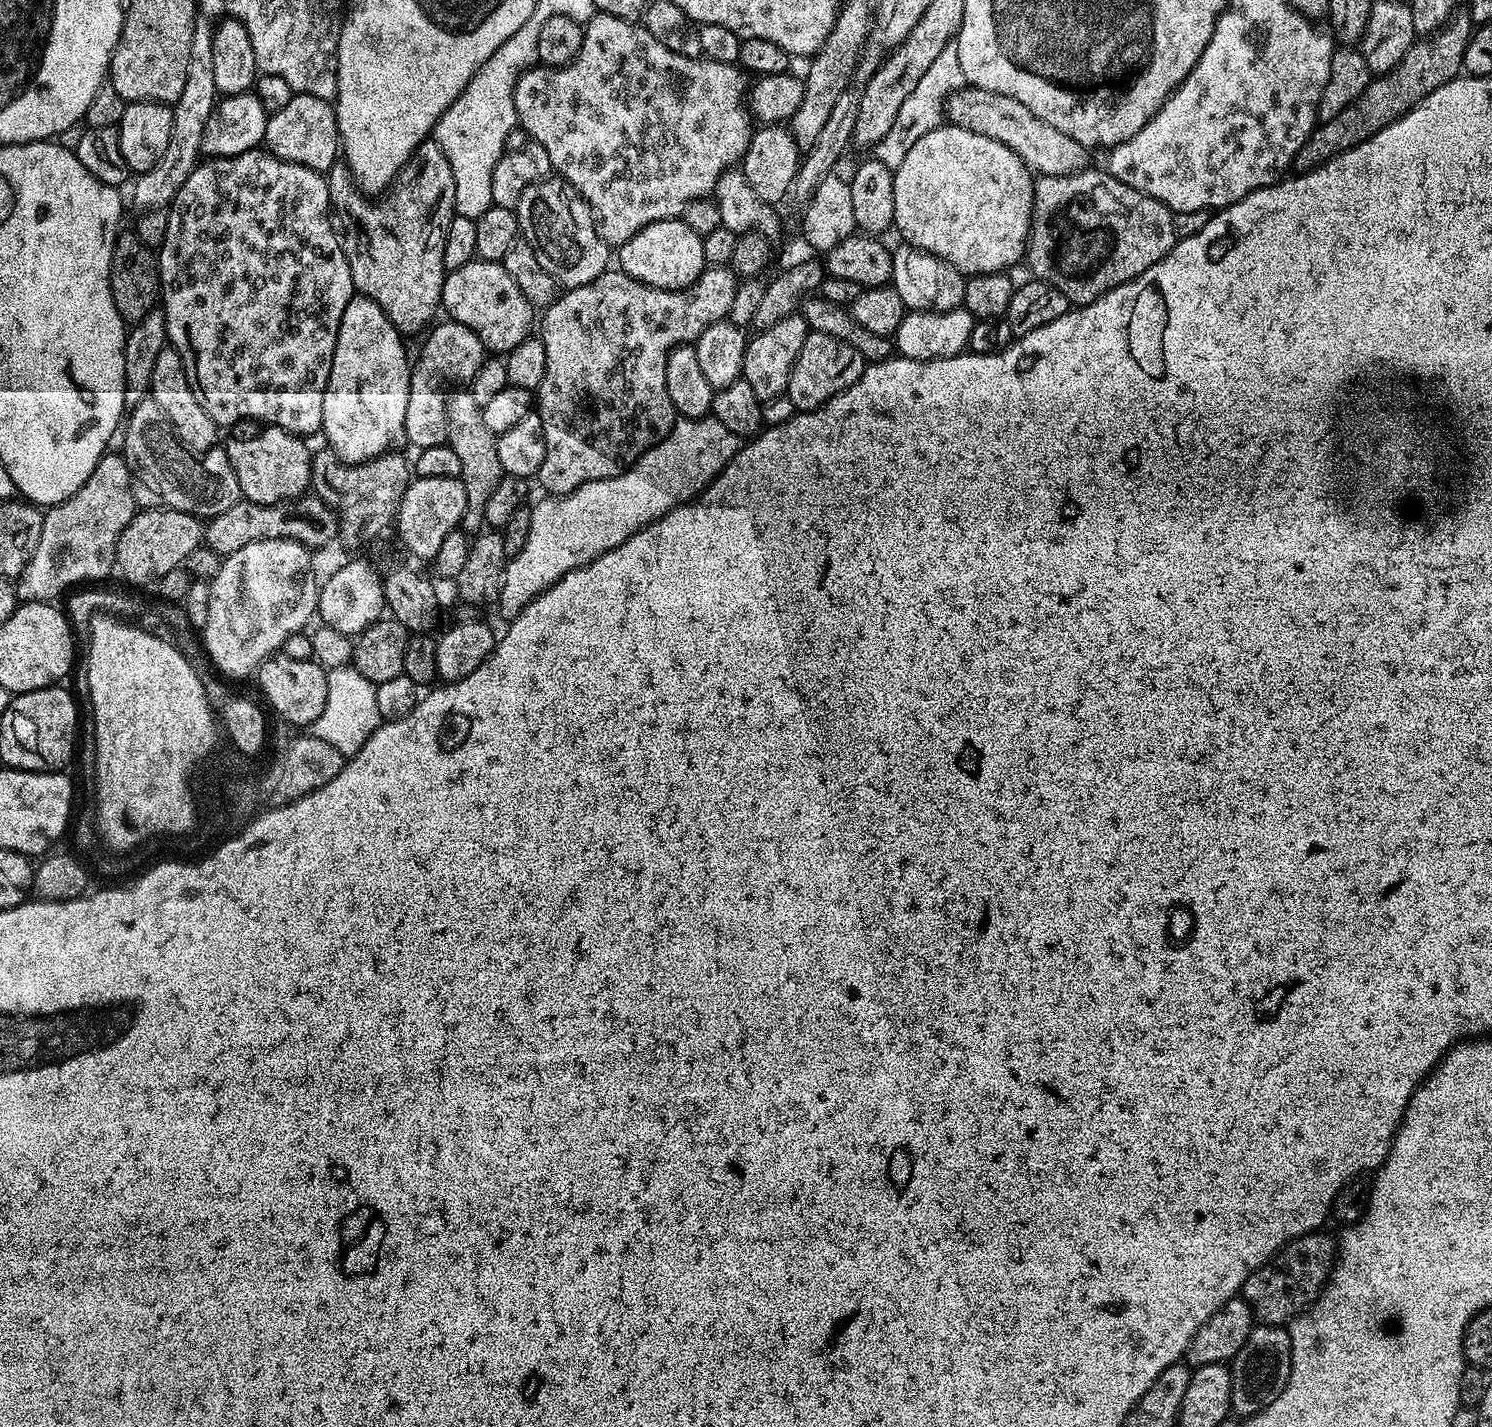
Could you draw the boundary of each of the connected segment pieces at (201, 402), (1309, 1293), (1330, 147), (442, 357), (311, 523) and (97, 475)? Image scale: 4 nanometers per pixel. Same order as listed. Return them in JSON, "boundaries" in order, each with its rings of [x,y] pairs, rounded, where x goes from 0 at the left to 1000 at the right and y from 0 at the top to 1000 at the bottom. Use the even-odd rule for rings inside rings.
{"boundaries":[[[[168,104],[167,107],[159,109],[137,111],[132,114],[127,125],[122,128],[112,150],[111,167],[106,175],[109,215],[113,241],[122,251],[122,256],[125,256],[125,265],[127,268],[127,273],[130,273],[130,279],[133,279],[133,285],[135,285],[135,287],[138,287],[146,299],[158,297],[160,294],[177,294],[174,296],[184,300],[190,300],[202,307],[207,307],[211,303],[212,305],[216,301],[216,279],[221,265],[224,242],[227,240],[227,228],[237,207],[233,181],[221,151],[219,125],[205,116],[187,112],[182,107],[174,104]]],[[[877,865],[871,866],[869,869],[865,869],[864,872],[861,872],[855,878],[852,884],[847,886],[843,890],[840,890],[840,893],[838,893],[838,896],[835,896],[832,903],[832,910],[839,916],[840,923],[845,928],[863,929],[867,923],[875,919],[881,909],[885,907],[887,900],[890,899],[893,893],[893,886],[897,882],[896,870],[893,867],[892,869],[890,866],[885,865],[887,865]]],[[[979,7],[964,22],[961,22],[956,27],[950,27],[949,30],[945,32],[945,35],[942,35],[942,41],[940,41],[940,43],[928,53],[920,55],[908,73],[904,73],[894,83],[883,86],[873,105],[870,105],[868,117],[871,121],[879,121],[885,115],[899,109],[902,105],[924,94],[924,91],[940,83],[945,76],[952,73],[958,66],[961,66],[964,60],[969,60],[969,57],[976,55],[979,53],[983,32],[987,22],[986,11],[983,8]]],[[[298,224],[297,226],[289,229],[284,236],[284,242],[280,244],[280,249],[288,253],[288,275],[277,273],[272,285],[271,309],[281,316],[300,310],[301,296],[299,296],[300,278],[299,275],[297,275],[298,270],[300,269],[302,272],[308,272],[316,270],[318,262],[326,252],[326,245],[323,242],[320,234],[315,231],[315,228],[310,228],[301,224]]],[[[205,346],[200,350],[195,350],[189,353],[174,353],[163,349],[158,351],[154,357],[149,357],[149,360],[141,362],[137,371],[137,381],[141,385],[147,390],[157,388],[157,385],[162,385],[162,383],[168,383],[168,380],[186,377],[187,378],[200,379],[208,385],[212,385],[227,375],[227,362],[225,357],[221,355],[217,350],[210,346]]],[[[73,315],[70,317],[70,320],[66,324],[66,327],[63,327],[63,332],[60,332],[60,335],[58,335],[58,338],[55,341],[51,344],[49,348],[44,349],[41,353],[36,353],[29,359],[29,365],[28,366],[28,374],[25,377],[25,383],[23,385],[23,388],[20,391],[20,394],[15,400],[13,400],[12,406],[10,407],[11,420],[13,422],[35,422],[38,419],[37,418],[42,418],[46,413],[50,413],[52,411],[56,410],[56,406],[64,406],[62,408],[70,408],[74,401],[78,398],[78,381],[82,374],[82,371],[84,371],[84,369],[88,364],[90,363],[92,358],[91,352],[91,345],[88,338],[88,330],[86,329],[86,323],[80,316]]]]}

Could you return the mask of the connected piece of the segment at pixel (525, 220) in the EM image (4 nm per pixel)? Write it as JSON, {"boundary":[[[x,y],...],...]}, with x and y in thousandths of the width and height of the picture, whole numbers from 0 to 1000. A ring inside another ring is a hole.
{"boundary":[[[377,125],[361,126],[360,129],[356,129],[353,133],[350,133],[350,139],[347,139],[345,148],[346,155],[349,156],[351,170],[356,172],[361,184],[363,184],[363,189],[366,189],[366,192],[373,196],[373,200],[379,203],[393,200],[398,198],[398,195],[401,195],[408,187],[408,172],[405,171],[405,167],[399,163],[399,158],[393,145],[389,142],[385,130],[382,130]]]}

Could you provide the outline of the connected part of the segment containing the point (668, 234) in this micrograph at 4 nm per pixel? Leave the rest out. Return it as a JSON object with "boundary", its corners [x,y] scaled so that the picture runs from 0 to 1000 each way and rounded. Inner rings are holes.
{"boundary":[[[442,154],[425,164],[419,171],[415,172],[415,190],[436,202],[457,203],[462,202],[473,189],[471,170],[472,167],[460,158],[460,156]]]}

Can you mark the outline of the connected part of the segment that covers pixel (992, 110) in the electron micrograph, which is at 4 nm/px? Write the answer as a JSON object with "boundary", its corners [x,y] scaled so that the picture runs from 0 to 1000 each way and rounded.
{"boundary":[[[647,60],[635,71],[634,84],[635,86],[641,87],[643,90],[647,90],[653,94],[666,97],[672,100],[672,102],[677,102],[677,105],[685,111],[689,118],[698,123],[725,121],[731,115],[730,104],[720,100],[720,97],[712,94],[712,91],[706,91],[706,88],[698,85],[696,80],[690,80],[685,71],[674,69],[674,66],[666,66],[664,63]]]}

